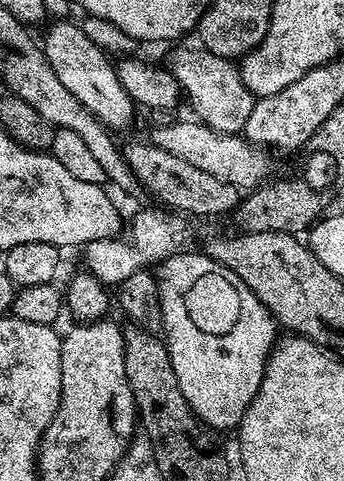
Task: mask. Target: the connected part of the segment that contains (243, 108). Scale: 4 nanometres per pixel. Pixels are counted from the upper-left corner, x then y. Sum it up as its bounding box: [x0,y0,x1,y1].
[164,46,256,134]

